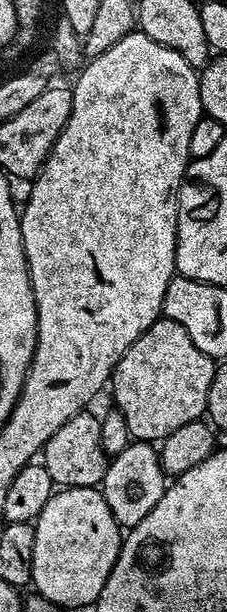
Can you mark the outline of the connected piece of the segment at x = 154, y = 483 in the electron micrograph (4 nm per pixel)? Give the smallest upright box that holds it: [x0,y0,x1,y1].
[101,441,168,529]

